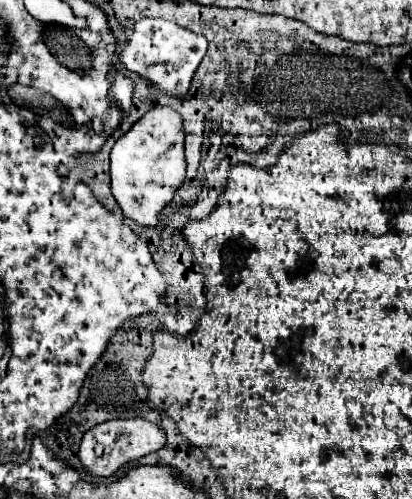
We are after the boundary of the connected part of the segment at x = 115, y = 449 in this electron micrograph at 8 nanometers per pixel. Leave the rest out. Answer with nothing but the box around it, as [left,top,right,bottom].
[80,419,166,477]

